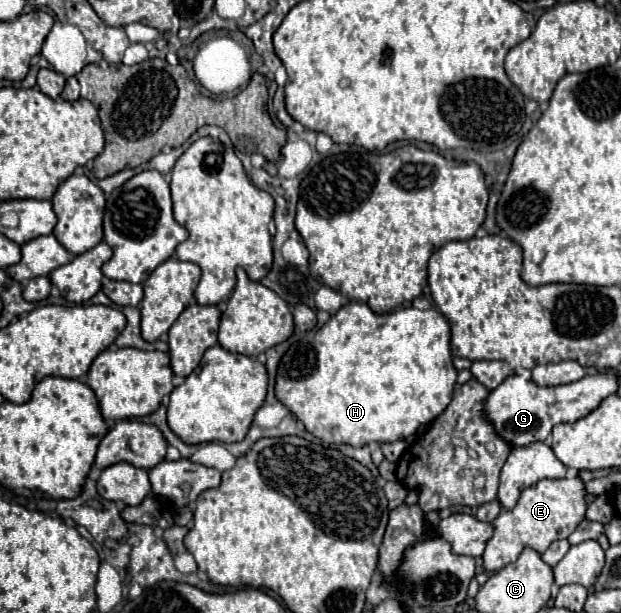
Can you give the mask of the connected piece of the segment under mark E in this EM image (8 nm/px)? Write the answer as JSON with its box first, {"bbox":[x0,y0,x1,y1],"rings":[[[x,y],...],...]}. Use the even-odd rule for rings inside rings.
{"bbox":[482,475,586,571],"rings":[[[578,475],[564,479],[542,479],[536,485],[524,489],[516,507],[512,511],[502,511],[494,519],[494,535],[488,541],[482,557],[484,569],[498,571],[504,565],[514,563],[524,547],[532,547],[542,555],[550,543],[566,539],[586,519],[586,495],[586,485]]]}

